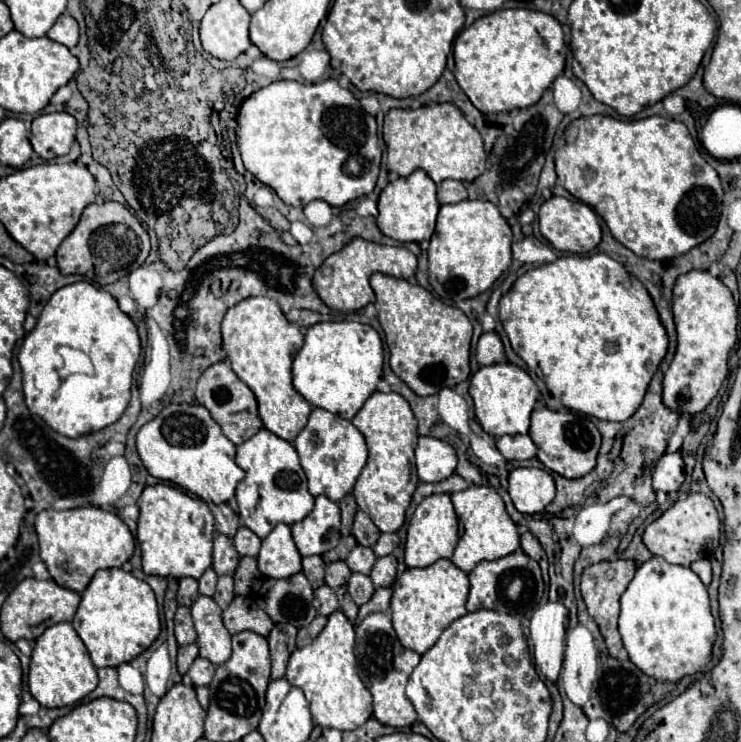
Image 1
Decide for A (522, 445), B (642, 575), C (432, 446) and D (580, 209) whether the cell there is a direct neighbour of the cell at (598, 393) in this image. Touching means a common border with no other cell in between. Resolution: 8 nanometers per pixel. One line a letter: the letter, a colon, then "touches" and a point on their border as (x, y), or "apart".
A: apart
B: apart
C: apart
D: touches (573, 254)

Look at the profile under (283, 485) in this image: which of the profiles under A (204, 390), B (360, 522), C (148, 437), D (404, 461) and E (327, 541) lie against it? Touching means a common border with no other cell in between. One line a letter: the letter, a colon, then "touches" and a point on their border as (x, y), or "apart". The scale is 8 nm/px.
A: touches (250, 436)
B: apart
C: touches (238, 467)
D: apart
E: touches (307, 515)

